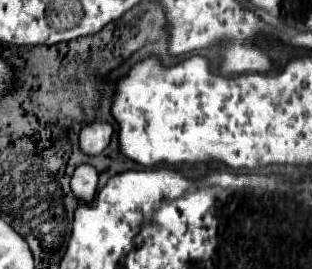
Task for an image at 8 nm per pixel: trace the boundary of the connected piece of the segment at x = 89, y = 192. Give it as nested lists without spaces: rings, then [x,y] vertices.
[[[84,164],[84,166],[78,166],[72,174],[72,182],[70,182],[70,188],[72,188],[72,194],[84,202],[84,204],[92,204],[94,196],[96,196],[96,186],[98,186],[98,174],[92,166]]]

